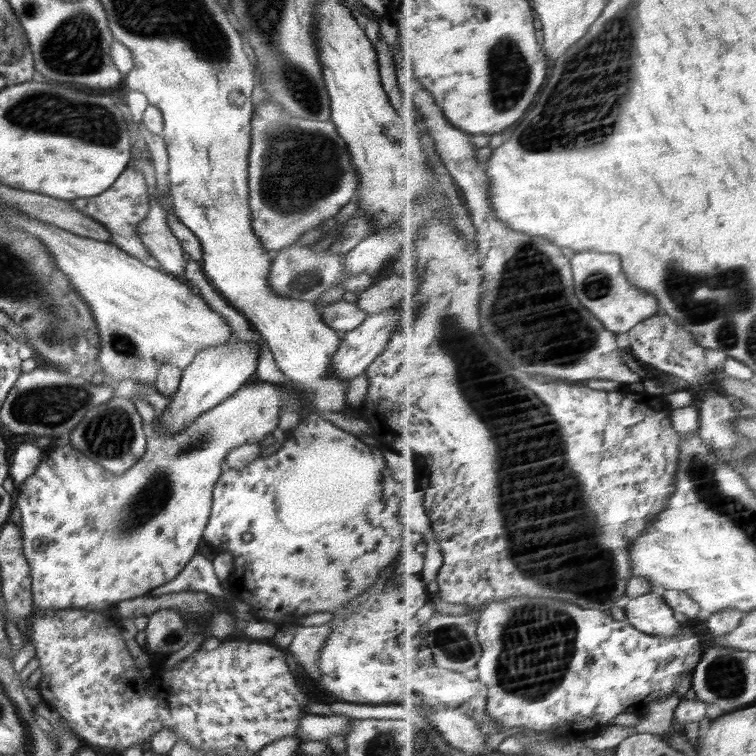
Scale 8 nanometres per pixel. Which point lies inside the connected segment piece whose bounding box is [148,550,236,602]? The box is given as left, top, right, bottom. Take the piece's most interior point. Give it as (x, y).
(198, 574)

